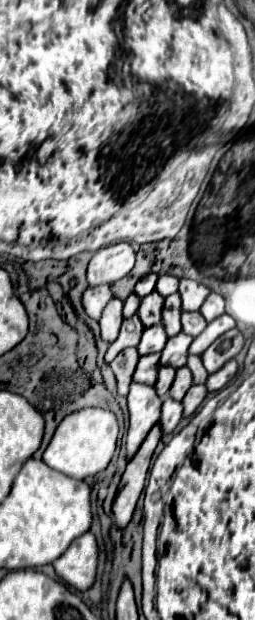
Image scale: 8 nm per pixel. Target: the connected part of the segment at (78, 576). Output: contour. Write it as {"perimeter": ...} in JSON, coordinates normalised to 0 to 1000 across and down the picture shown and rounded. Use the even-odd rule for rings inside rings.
{"perimeter":[[[357,858],[333,865],[310,865],[278,881],[255,897],[224,900],[208,906],[224,926],[294,952],[333,955],[365,945],[373,929],[380,929],[380,871]]]}

